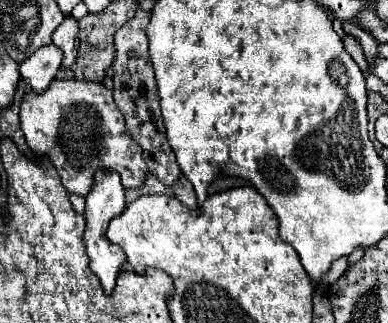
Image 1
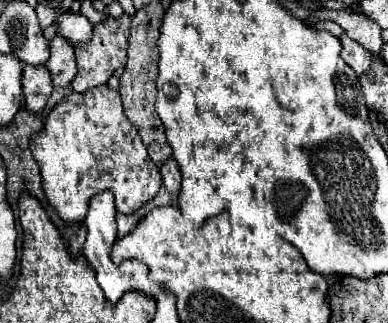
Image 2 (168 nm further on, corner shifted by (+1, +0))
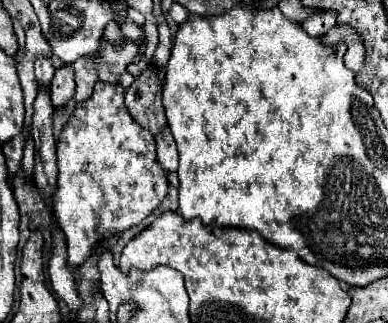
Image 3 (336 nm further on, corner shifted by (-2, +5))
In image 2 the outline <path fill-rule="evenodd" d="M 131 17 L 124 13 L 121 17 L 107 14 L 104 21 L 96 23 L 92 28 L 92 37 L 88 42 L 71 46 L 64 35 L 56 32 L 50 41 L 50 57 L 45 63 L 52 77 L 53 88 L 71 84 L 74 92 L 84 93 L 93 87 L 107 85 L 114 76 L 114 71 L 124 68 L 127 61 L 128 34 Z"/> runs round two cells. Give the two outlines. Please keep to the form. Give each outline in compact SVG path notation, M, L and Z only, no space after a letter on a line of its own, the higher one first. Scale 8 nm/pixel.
M128 13L118 18L107 14L104 21L93 25L92 37L88 42L73 46L77 62L76 76L71 81L74 92L84 93L92 90L93 87L107 85L110 78L114 76L114 71L124 68L127 61L129 24L131 24L131 17Z
M56 32L50 41L50 57L45 65L51 74L53 88L71 84L76 76L77 62L73 46L64 35Z

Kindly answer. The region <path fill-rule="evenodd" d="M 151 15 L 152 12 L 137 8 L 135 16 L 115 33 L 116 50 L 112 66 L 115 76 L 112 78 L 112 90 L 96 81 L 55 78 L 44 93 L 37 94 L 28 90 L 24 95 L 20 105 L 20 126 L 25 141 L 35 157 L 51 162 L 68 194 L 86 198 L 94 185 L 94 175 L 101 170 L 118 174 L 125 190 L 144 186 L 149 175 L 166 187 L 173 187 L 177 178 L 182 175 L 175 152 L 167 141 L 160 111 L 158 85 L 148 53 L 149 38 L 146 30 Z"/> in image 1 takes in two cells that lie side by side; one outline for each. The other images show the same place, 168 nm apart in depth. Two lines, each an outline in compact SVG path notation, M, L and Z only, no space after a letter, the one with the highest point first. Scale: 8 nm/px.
M137 8L135 16L130 21L127 21L114 36L114 63L112 69L115 76L113 76L114 87L112 88L112 95L115 103L121 114L125 118L126 132L130 134L130 137L135 140L137 144L141 146L143 151L143 160L149 168L150 176L158 179L166 187L173 187L173 184L177 181L177 178L182 175L179 163L177 163L175 152L169 145L166 137L166 129L163 124L163 119L160 111L160 98L158 94L158 85L155 79L152 63L150 63L150 56L148 53L149 38L147 35L147 26L150 23L152 12L145 11L145 9Z
M55 78L44 93L28 90L20 107L20 126L29 149L35 157L51 162L68 194L86 198L94 185L94 175L101 170L118 174L125 190L144 186L150 171L143 160L141 146L126 132L125 118L117 108L112 90L102 83Z

